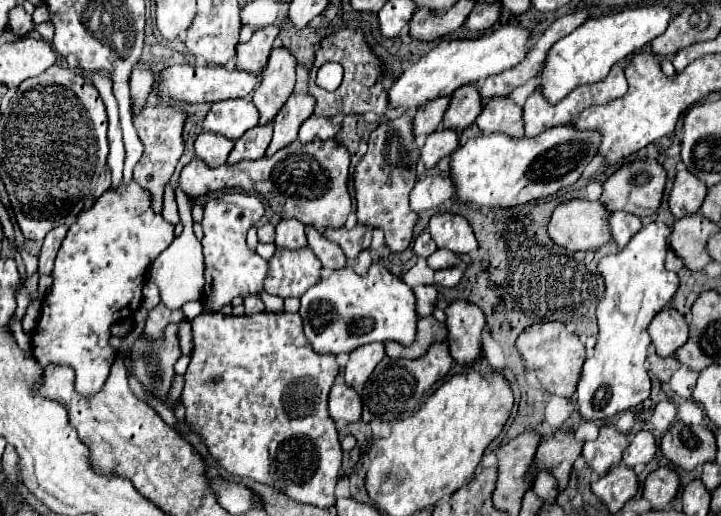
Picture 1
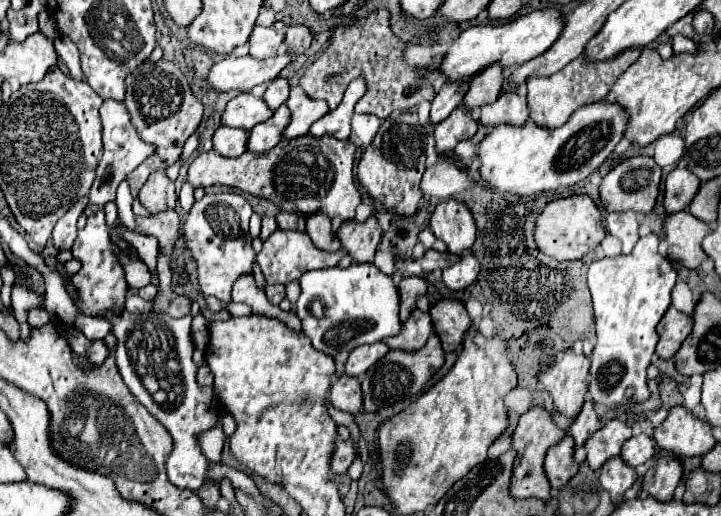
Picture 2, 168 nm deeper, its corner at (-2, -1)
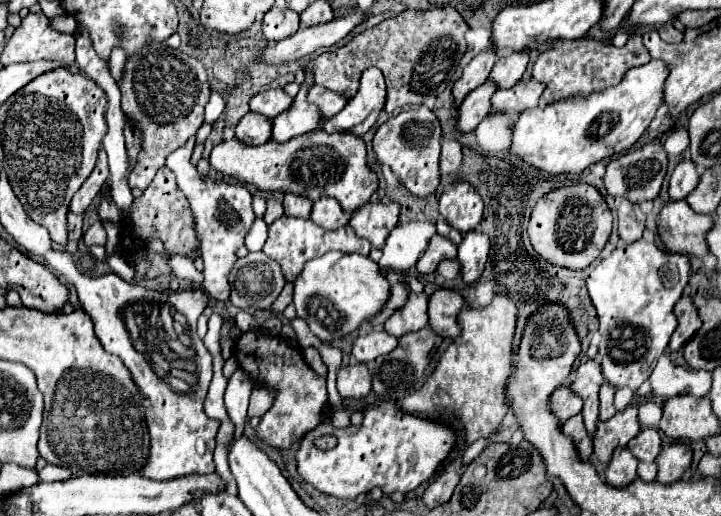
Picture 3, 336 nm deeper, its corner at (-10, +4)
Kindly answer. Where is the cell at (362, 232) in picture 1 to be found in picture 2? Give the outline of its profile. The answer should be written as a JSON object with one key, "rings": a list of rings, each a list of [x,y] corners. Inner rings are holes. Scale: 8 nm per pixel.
{"rings":[[[370,216],[366,222],[344,222],[338,228],[338,238],[342,242],[342,248],[348,252],[348,256],[354,262],[372,262],[374,252],[380,242],[380,224],[376,216]]]}

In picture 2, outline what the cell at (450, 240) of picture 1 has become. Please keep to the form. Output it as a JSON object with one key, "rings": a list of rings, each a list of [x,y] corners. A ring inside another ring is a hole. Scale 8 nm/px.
{"rings":[[[456,200],[440,202],[436,206],[436,210],[434,210],[432,218],[430,218],[430,230],[434,232],[436,238],[440,238],[448,246],[448,252],[452,252],[452,254],[462,254],[476,240],[476,224],[474,224],[474,218],[472,218],[470,210],[462,202],[456,202]]]}

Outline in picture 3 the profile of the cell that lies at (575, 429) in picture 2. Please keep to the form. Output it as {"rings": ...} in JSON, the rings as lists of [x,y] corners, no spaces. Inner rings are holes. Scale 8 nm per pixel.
{"rings":[[[608,383],[602,385],[602,389],[600,389],[600,419],[610,419],[616,413],[614,393],[616,393],[616,389],[612,385],[608,385]]]}

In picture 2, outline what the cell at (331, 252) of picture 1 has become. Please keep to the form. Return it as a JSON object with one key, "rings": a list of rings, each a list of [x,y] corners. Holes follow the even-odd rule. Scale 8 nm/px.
{"rings":[[[312,214],[306,218],[306,232],[312,238],[314,246],[326,252],[338,252],[342,250],[340,240],[336,238],[336,234],[332,232],[330,226],[330,218],[326,214]]]}

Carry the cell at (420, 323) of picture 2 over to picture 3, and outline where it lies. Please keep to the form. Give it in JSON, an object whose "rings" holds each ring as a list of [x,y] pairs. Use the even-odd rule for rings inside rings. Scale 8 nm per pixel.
{"rings":[[[410,293],[406,305],[400,307],[386,323],[384,329],[394,337],[402,337],[410,331],[420,331],[428,325],[428,295],[426,293]]]}

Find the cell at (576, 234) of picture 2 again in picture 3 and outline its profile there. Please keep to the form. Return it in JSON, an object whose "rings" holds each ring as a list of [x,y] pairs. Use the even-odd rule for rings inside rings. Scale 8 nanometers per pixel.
{"rings":[[[584,183],[566,185],[544,195],[532,209],[528,223],[528,237],[534,251],[548,263],[568,269],[586,269],[600,255],[612,231],[612,213],[604,203],[600,191]]]}

